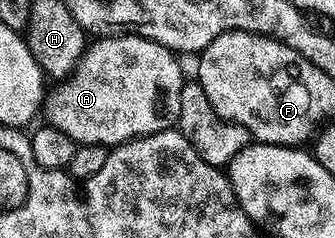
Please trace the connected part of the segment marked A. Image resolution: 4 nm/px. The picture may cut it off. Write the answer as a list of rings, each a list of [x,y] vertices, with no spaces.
[[[106,36],[93,39],[84,49],[84,54],[70,78],[57,83],[53,92],[51,89],[46,100],[47,123],[62,130],[62,134],[70,134],[77,145],[115,146],[155,132],[175,129],[180,122],[182,86],[186,82],[186,76],[176,60],[179,60],[177,53],[141,36]]]

